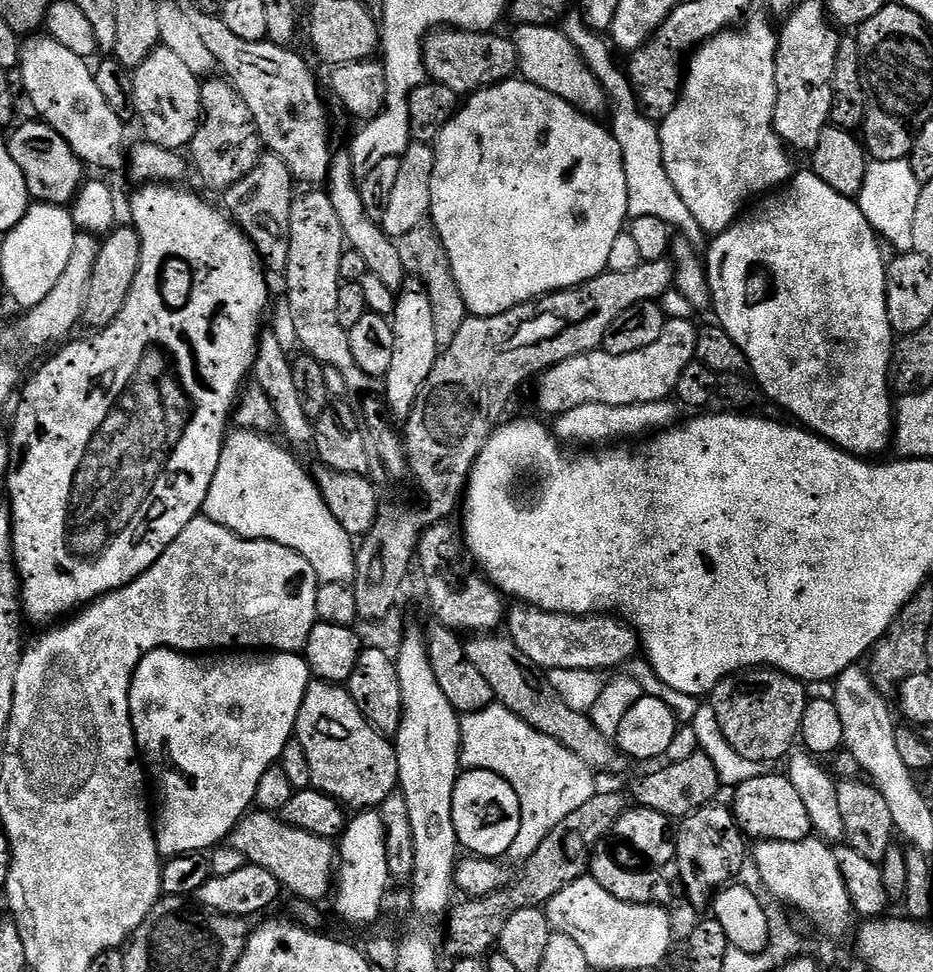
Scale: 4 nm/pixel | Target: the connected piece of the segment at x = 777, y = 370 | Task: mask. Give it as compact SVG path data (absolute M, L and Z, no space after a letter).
M805 170L801 176L800 173L793 175L786 186L761 199L756 206L753 220L741 218L731 224L713 239L716 241L709 246L708 256L706 252L708 285L712 287L712 304L720 315L720 327L730 334L730 338L734 338L734 342L738 342L748 360L751 375L760 385L761 393L767 399L769 396L778 407L785 408L793 416L793 421L853 456L868 458L871 452L891 449L894 444L894 333L892 319L888 317L888 269L886 259L880 253L881 241L870 226L866 214L862 214L859 203L853 197L838 194L838 190L830 190L830 186L826 186L826 182L822 182L822 178L818 178L811 170Z

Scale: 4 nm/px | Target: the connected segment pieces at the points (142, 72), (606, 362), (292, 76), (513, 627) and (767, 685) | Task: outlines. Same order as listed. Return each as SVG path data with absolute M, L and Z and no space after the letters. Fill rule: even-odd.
M162 46L155 48L134 69L136 114L139 123L144 123L151 143L173 150L184 150L191 145L202 119L201 83L201 77L194 75L174 50L166 50Z
M669 319L664 325L662 338L634 354L610 354L603 350L578 354L578 358L566 358L558 366L548 368L538 377L536 404L552 418L569 412L583 404L606 406L634 406L646 402L669 399L682 378L682 370L696 359L698 328L688 320Z
M201 15L198 23L202 30L202 38L206 38L206 46L210 46L212 53L216 55L219 67L225 68L227 79L235 83L238 94L246 98L246 106L256 119L256 125L260 127L260 138L264 141L267 151L271 155L282 158L286 166L292 171L297 181L305 180L308 186L316 186L319 182L327 181L328 171L332 169L332 157L334 147L328 141L328 112L324 109L324 100L320 97L320 88L316 85L316 76L308 69L308 64L292 48L280 48L277 44L265 42L263 44L251 44L242 42L226 30L224 21L208 15Z
M523 602L506 616L506 632L518 650L545 670L609 670L627 665L641 651L636 629L612 614L568 616L564 612L547 612Z
M749 668L728 676L710 694L712 712L716 715L716 724L724 735L724 740L744 760L752 764L768 764L771 760L783 761L793 751L792 743L797 743L801 735L803 715L810 701L805 681L795 680L790 674L774 668Z

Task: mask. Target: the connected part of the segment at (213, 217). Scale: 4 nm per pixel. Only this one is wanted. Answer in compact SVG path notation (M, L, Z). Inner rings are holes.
M165 182L165 183L162 183L162 184L144 184L144 185L143 185L143 186L140 186L140 187L137 187L137 188L140 188L140 189L138 189L138 190L137 190L137 192L136 192L136 193L134 193L134 194L133 194L133 196L132 196L132 220L130 220L130 224L131 224L131 227L133 227L133 228L135 228L135 229L136 229L136 233L138 233L138 234L139 234L139 235L140 235L140 241L141 241L141 242L142 242L142 258L141 258L141 259L140 259L140 266L139 266L139 268L138 268L138 274L137 274L137 275L136 275L136 277L135 277L135 278L134 278L134 286L130 286L130 294L129 294L129 295L128 295L128 297L127 297L127 298L126 298L126 306L122 306L122 314L118 314L118 318L114 318L114 322L110 322L110 326L106 326L106 327L105 327L105 328L101 328L101 329L99 329L99 330L96 330L96 331L93 331L93 332L92 332L92 333L91 333L91 334L88 334L88 335L92 335L92 336L88 336L88 337L86 337L86 338L85 338L85 340L76 340L76 339L73 339L73 340L72 340L72 341L71 341L71 342L68 342L68 343L65 343L65 344L64 344L64 345L63 345L63 347L61 347L61 348L64 348L64 347L65 347L65 348L64 348L64 349L62 349L62 350L61 350L61 352L60 352L60 353L58 353L58 354L57 354L57 356L52 356L52 357L50 357L50 358L49 358L49 360L48 360L48 361L46 361L46 362L45 362L45 364L44 364L44 365L42 365L42 366L41 366L41 368L40 368L40 369L38 369L38 370L37 370L37 372L36 372L36 373L34 373L34 374L33 374L33 376L32 376L32 377L30 377L30 378L29 378L29 380L28 380L28 385L26 385L26 384L27 384L27 380L26 380L26 383L25 383L25 384L24 384L24 385L23 385L23 388L24 388L24 387L25 387L25 388L24 388L24 393L22 393L22 392L23 392L23 388L22 388L22 391L21 391L21 392L20 392L20 393L19 393L19 396L20 396L20 395L21 395L21 396L20 396L20 405L18 405L18 406L17 406L17 408L16 408L16 421L14 421L14 422L13 422L13 424L10 424L10 435L11 435L11 437L12 437L12 446L13 446L13 449L15 449L15 452L14 452L14 456L15 456L15 459L16 459L16 461L15 461L15 464L14 464L14 470L13 470L13 471L11 471L11 472L9 472L9 473L8 473L8 486L7 486L7 489L6 489L6 495L8 495L8 496L9 496L9 498L10 498L10 499L12 499L12 504L11 504L11 503L10 503L10 511L11 511L11 513L12 513L12 545L13 545L13 546L14 546L14 548L15 548L15 554L16 554L16 565L17 565L17 567L18 567L18 568L19 568L19 569L20 569L20 580L21 580L21 583L22 583L22 595L23 595L23 598L24 598L24 610L25 610L25 613L26 613L26 616L27 616L27 619L28 619L28 620L29 620L29 621L31 621L31 623L32 623L32 620L33 620L33 622L34 622L34 623L36 623L36 624L44 624L44 623L45 623L45 624L44 624L44 625L47 625L47 624L48 624L48 623L49 623L49 622L56 622L56 621L59 621L59 620L60 620L60 619L61 619L61 618L64 618L64 617L67 617L67 616L68 616L68 615L69 615L69 614L72 614L72 613L75 613L75 612L76 612L76 611L77 611L77 610L79 610L79 609L81 609L81 608L83 608L83 607L85 607L85 606L87 606L87 605L89 605L89 604L91 604L91 603L92 603L92 601L94 601L94 600L99 600L99 599L100 599L100 597L102 597L102 596L107 596L107 595L108 595L108 593L110 593L110 592L116 592L116 591L117 591L117 590L119 590L119 588L125 588L125 587L126 587L126 585L128 585L128 584L129 584L129 583L130 583L130 581L132 581L132 580L137 580L137 579L138 579L138 578L139 578L139 576L140 576L140 575L142 575L142 574L143 574L143 573L144 573L144 572L145 572L145 571L146 571L146 570L150 570L150 566L154 566L154 562L158 562L158 558L162 558L162 554L163 554L163 553L164 553L164 551L166 551L166 549L168 549L168 547L169 547L169 546L170 546L170 542L174 542L174 538L178 538L178 534L182 534L182 530L186 530L186 526L187 526L187 525L188 525L188 523L189 523L189 522L191 522L191 521L192 521L192 520L194 520L194 519L196 519L196 517L197 517L197 516L199 516L199 515L201 515L201 512L202 512L202 509L203 509L203 507L204 507L204 503L205 503L205 502L206 502L206 494L207 494L207 493L208 493L208 491L209 491L209 490L210 490L210 482L214 482L214 474L215 474L215 473L216 473L216 471L217 471L217 470L218 470L218 458L219 458L219 457L220 457L220 455L221 455L221 454L222 454L222 450L223 450L223 449L224 449L224 441L225 441L225 439L226 439L226 437L227 437L227 435L228 435L228 433L229 433L229 431L230 431L230 425L228 425L228 420L229 420L229 424L230 424L230 421L231 421L231 420L232 420L232 419L233 419L233 416L234 416L234 409L235 409L235 407L236 407L236 405L237 405L237 403L238 403L238 401L239 401L239 399L240 399L240 397L241 397L241 395L242 395L242 389L243 389L243 388L244 388L244 387L245 387L245 384L244 384L244 379L246 379L246 378L247 378L247 376L248 376L248 379L249 379L249 376L250 376L250 373L251 373L251 372L252 372L252 371L253 371L253 369L255 369L255 366L256 366L256 358L257 358L257 355L258 355L258 341L259 341L259 339L260 339L260 337L261 337L261 335L262 335L262 327L261 327L261 328L260 328L260 323L262 323L262 322L263 322L263 320L264 320L264 311L266 311L266 310L267 310L267 308L268 308L268 280L267 280L267 278L266 278L266 277L264 277L264 272L265 272L265 273L266 273L266 268L265 268L265 265L264 265L264 264L263 264L263 263L262 263L262 257L261 257L261 255L260 255L260 253L259 253L259 251L258 251L258 249L257 249L257 247L256 247L256 245L255 245L255 244L253 244L253 243L252 243L252 241L251 241L251 240L249 240L249 239L248 239L248 237L247 237L247 236L245 236L245 234L244 234L244 232L243 232L243 230L242 230L242 229L241 229L241 228L240 228L240 226L239 226L239 224L237 224L237 223L236 223L236 221L235 221L235 220L233 220L233 219L232 219L232 217L231 217L231 215L229 215L229 213L228 213L228 212L227 212L227 211L225 211L225 209L224 209L224 208L223 208L223 207L220 207L220 208L221 208L221 209L220 209L220 208L215 208L215 206L214 206L214 205L212 205L212 204L211 204L211 202L210 202L210 201L208 201L208 200L203 200L203 198L202 198L202 197L200 197L200 196L199 196L199 194L198 194L198 193L196 193L196 192L191 192L191 190L190 190L190 189L188 189L188 188L180 188L180 187L184 187L184 186L177 186L177 185L176 185L176 184L175 184L175 183L172 183L172 182Z

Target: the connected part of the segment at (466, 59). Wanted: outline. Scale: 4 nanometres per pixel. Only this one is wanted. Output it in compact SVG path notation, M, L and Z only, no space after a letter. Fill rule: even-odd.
M447 26L433 31L424 42L424 64L429 77L437 84L450 86L457 94L481 92L492 84L513 79L518 72L515 43L496 34L492 30L465 32Z

